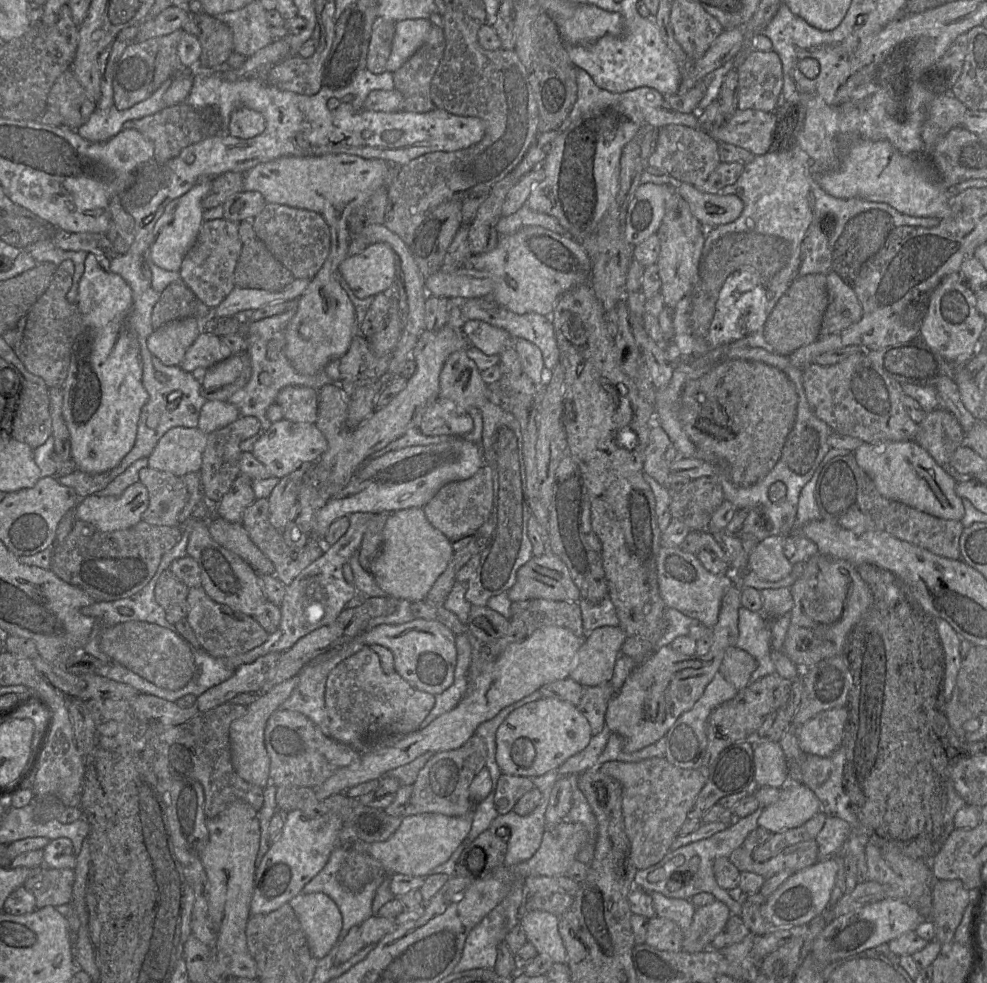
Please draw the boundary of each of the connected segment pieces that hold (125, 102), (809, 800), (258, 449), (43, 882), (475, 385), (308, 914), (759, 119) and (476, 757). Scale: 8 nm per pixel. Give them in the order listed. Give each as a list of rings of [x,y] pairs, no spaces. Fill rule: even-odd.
[[[182,28],[165,36],[128,44],[113,77],[114,105],[118,110],[127,110],[149,98],[167,79],[181,70],[183,66],[178,56],[178,46],[185,33]]]
[[[788,782],[779,799],[763,809],[758,826],[774,833],[803,825],[821,811],[817,796],[803,783]]]
[[[283,418],[273,423],[254,444],[252,454],[266,466],[272,477],[283,478],[304,463],[316,462],[327,449],[327,440],[315,423],[297,423]]]
[[[42,868],[29,878],[24,887],[34,895],[37,909],[72,904],[75,871]]]
[[[467,349],[455,351],[448,357],[440,374],[440,397],[454,402],[459,411],[470,412],[490,399],[489,390],[476,363],[467,355]]]
[[[300,893],[288,904],[296,913],[313,956],[324,958],[342,929],[342,916],[335,902],[324,893]]]
[[[737,109],[715,131],[709,134],[719,142],[733,144],[762,155],[772,149],[777,114],[756,109]]]
[[[477,735],[470,737],[461,747],[435,753],[419,771],[412,784],[409,805],[402,817],[439,813],[447,816],[462,816],[472,807],[469,787],[475,776],[486,766],[487,747]]]

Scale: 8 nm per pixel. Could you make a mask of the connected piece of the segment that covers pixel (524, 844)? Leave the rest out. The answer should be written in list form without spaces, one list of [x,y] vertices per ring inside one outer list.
[[[551,790],[541,792],[542,799],[540,804],[529,815],[520,816],[516,814],[514,810],[512,810],[504,815],[499,814],[489,826],[489,829],[495,833],[497,833],[497,830],[501,827],[507,827],[510,829],[509,834],[505,834],[503,831],[504,834],[503,836],[507,835],[507,837],[509,837],[504,862],[504,865],[506,865],[507,867],[512,867],[516,864],[519,864],[530,859],[536,853],[536,851],[539,849],[541,845],[543,833],[546,830],[545,812],[549,803]]]

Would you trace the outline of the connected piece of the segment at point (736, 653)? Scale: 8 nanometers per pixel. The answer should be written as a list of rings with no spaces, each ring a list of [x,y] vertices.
[[[732,646],[725,651],[719,672],[739,691],[750,683],[756,668],[757,661],[752,655],[737,646]]]

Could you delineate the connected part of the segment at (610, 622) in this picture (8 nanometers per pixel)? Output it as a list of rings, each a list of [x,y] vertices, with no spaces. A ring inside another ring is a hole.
[[[609,596],[599,603],[591,603],[583,598],[577,602],[581,608],[585,636],[603,626],[619,626],[614,604]]]

